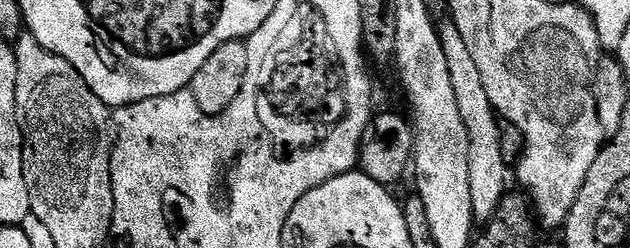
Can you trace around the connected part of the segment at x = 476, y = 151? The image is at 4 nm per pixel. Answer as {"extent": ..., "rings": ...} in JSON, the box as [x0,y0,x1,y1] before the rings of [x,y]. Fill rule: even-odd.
{"extent":[439,19,510,223],"rings":[[[450,19],[439,26],[442,52],[446,54],[446,67],[450,67],[450,84],[454,87],[454,95],[458,98],[458,111],[462,111],[462,123],[466,123],[468,132],[468,166],[470,167],[470,207],[473,218],[477,222],[487,223],[498,209],[498,203],[506,196],[510,181],[509,166],[502,159],[500,146],[500,126],[495,107],[490,103],[490,95],[486,95],[486,87],[482,83],[482,74],[470,55],[466,42],[458,27]]]}

